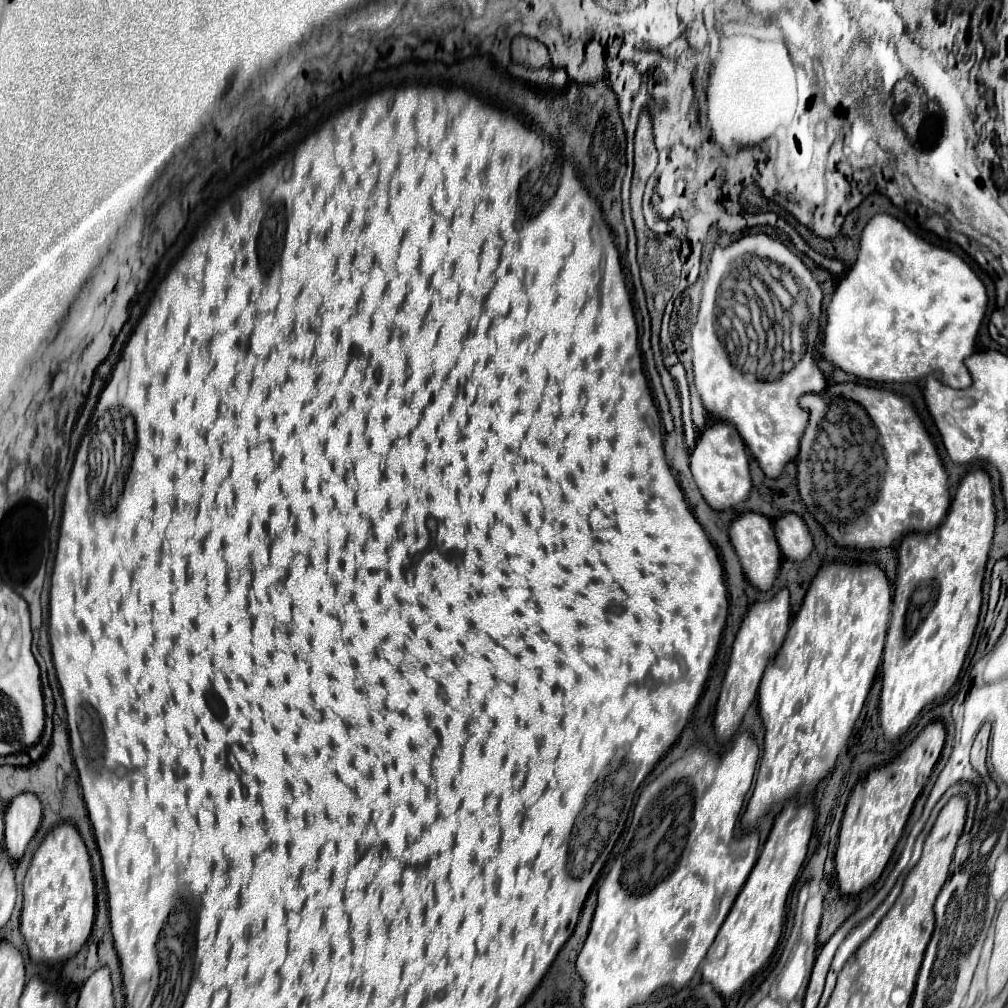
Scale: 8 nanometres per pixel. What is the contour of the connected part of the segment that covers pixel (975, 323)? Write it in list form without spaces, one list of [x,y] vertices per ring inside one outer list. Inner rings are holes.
[[[878,213],[862,231],[858,259],[836,287],[828,305],[822,353],[836,367],[860,379],[880,383],[906,383],[938,373],[954,389],[970,387],[972,379],[964,359],[974,353],[976,335],[984,319],[988,295],[978,275],[956,253],[932,245],[900,219]]]

